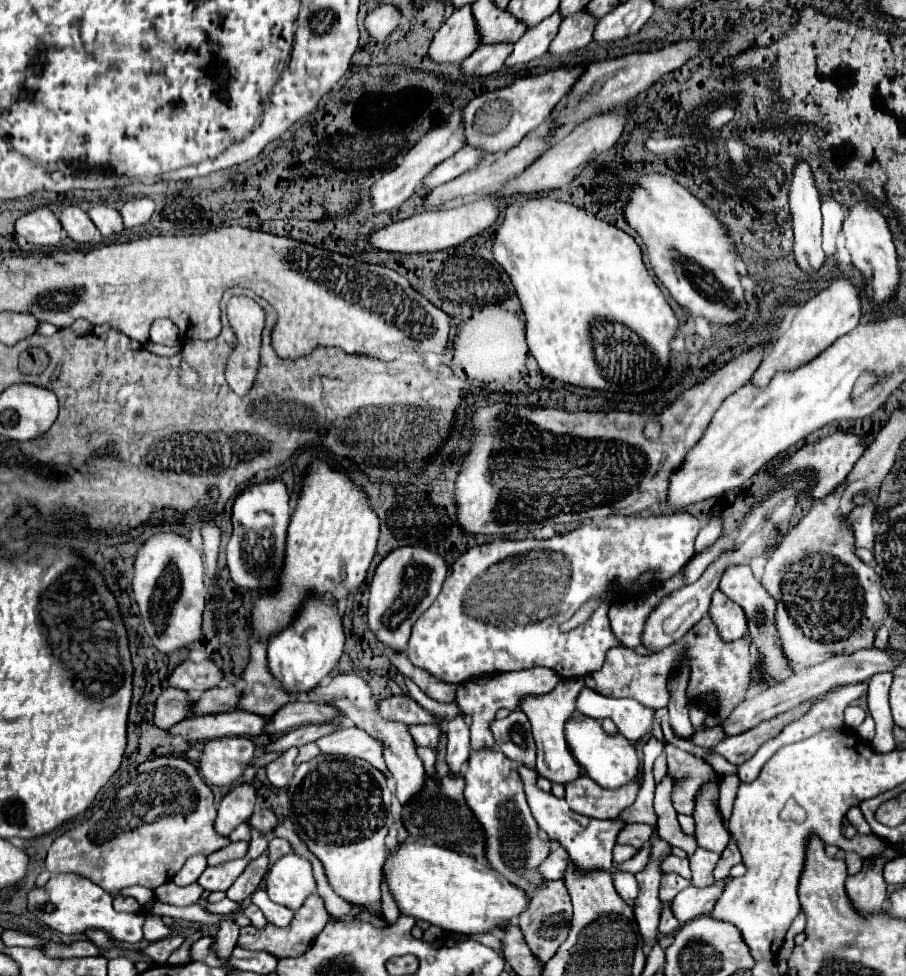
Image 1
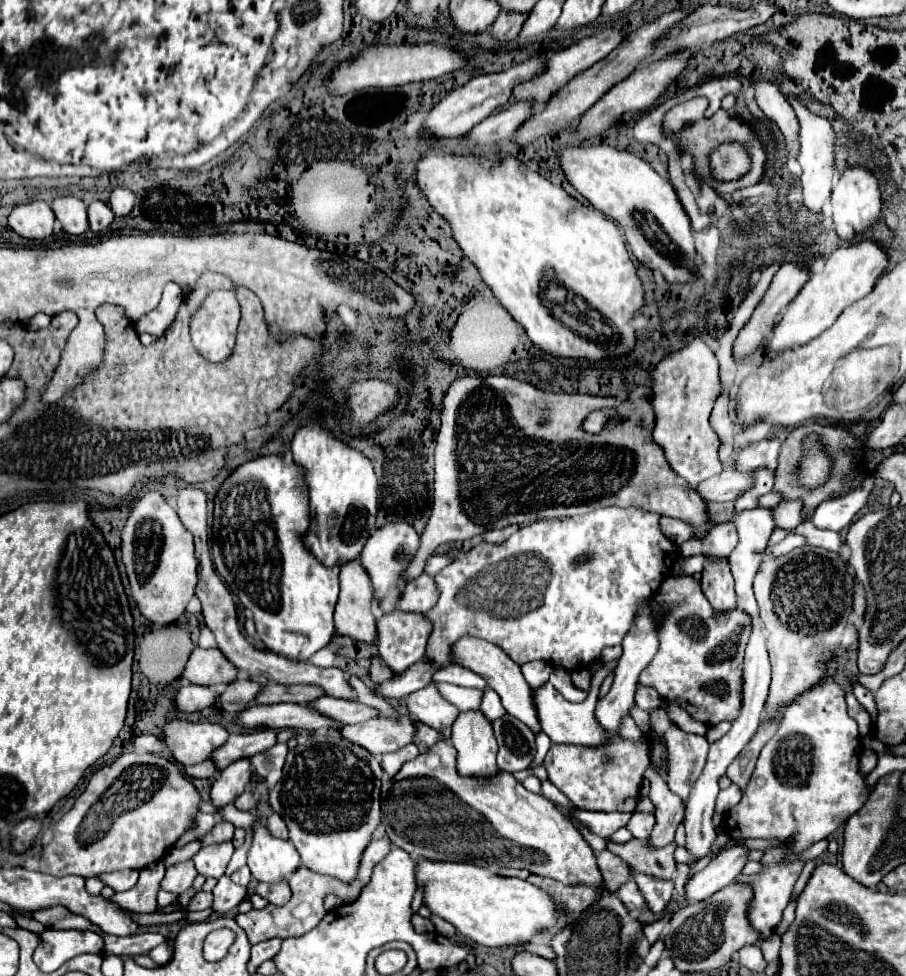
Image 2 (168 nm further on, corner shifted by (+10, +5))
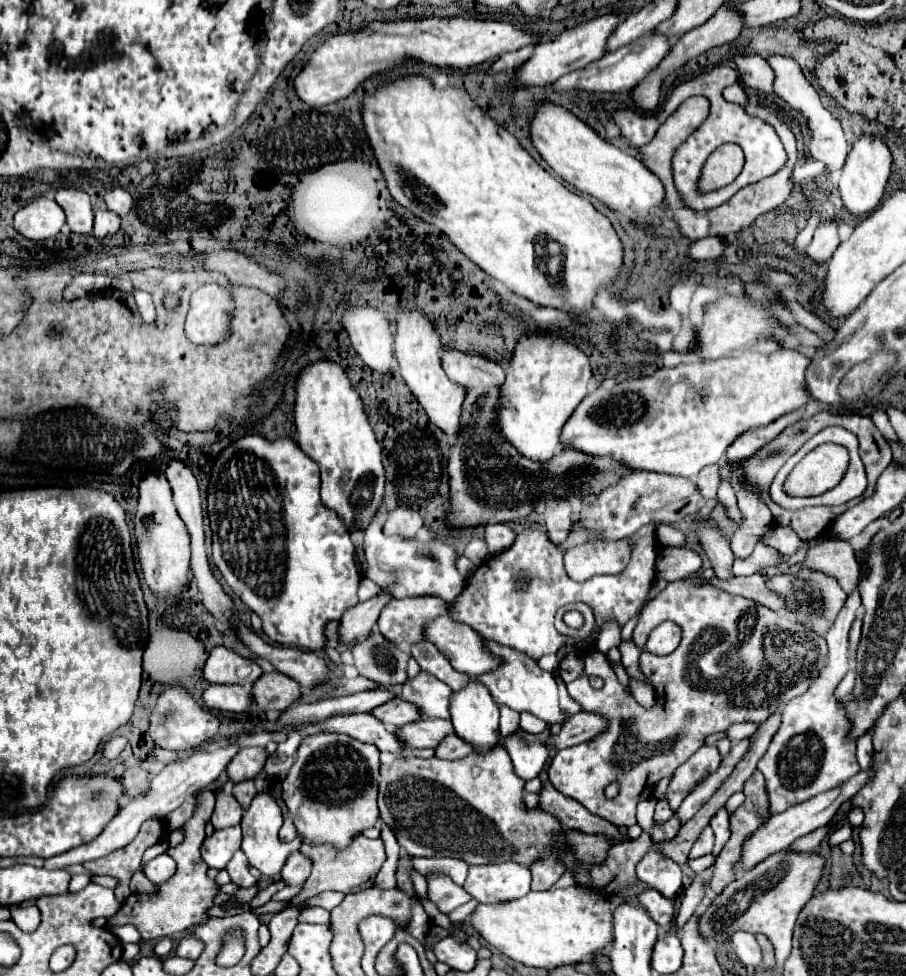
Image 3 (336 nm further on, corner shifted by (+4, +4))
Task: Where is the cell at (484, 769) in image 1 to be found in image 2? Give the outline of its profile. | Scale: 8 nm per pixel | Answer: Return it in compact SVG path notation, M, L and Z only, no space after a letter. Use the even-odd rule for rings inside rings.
M480 711L460 713L452 725L450 741L458 751L456 767L460 775L490 779L500 771L496 765L498 745L492 725Z

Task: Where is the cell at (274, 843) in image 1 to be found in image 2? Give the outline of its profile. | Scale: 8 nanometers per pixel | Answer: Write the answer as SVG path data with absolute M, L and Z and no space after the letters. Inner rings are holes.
M272 813L270 817L268 817L268 829L270 829L270 833L274 835L274 837L278 837L278 839L288 839L288 829L286 829L286 825L284 825L284 821L282 821L282 817L280 815L276 815L276 813Z

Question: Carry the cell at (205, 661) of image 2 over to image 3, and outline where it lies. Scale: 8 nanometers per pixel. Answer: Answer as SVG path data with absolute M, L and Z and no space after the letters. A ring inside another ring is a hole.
M216 646L204 666L204 678L212 684L252 686L262 674L264 668L258 662L252 662L252 658L244 658L224 646Z

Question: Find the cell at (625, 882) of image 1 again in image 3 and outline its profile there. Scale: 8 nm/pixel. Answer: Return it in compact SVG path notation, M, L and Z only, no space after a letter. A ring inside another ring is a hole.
M648 890L648 892L642 892L638 896L638 902L646 906L646 910L650 912L650 916L656 924L660 924L660 926L672 924L674 914L676 914L674 900L664 898L662 894L658 894L658 890Z

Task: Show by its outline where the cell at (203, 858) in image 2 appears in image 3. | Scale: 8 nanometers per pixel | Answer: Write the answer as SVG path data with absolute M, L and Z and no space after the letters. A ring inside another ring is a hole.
M232 826L228 830L214 830L212 836L204 838L202 858L210 868L226 868L232 854L240 848L240 826Z

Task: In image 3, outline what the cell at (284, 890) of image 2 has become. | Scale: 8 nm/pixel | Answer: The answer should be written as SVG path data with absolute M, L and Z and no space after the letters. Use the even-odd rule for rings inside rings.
M296 852L296 854L290 854L288 862L284 864L280 876L290 884L290 886L296 886L296 884L304 884L308 874L312 870L312 862L308 856L304 856L302 852Z

